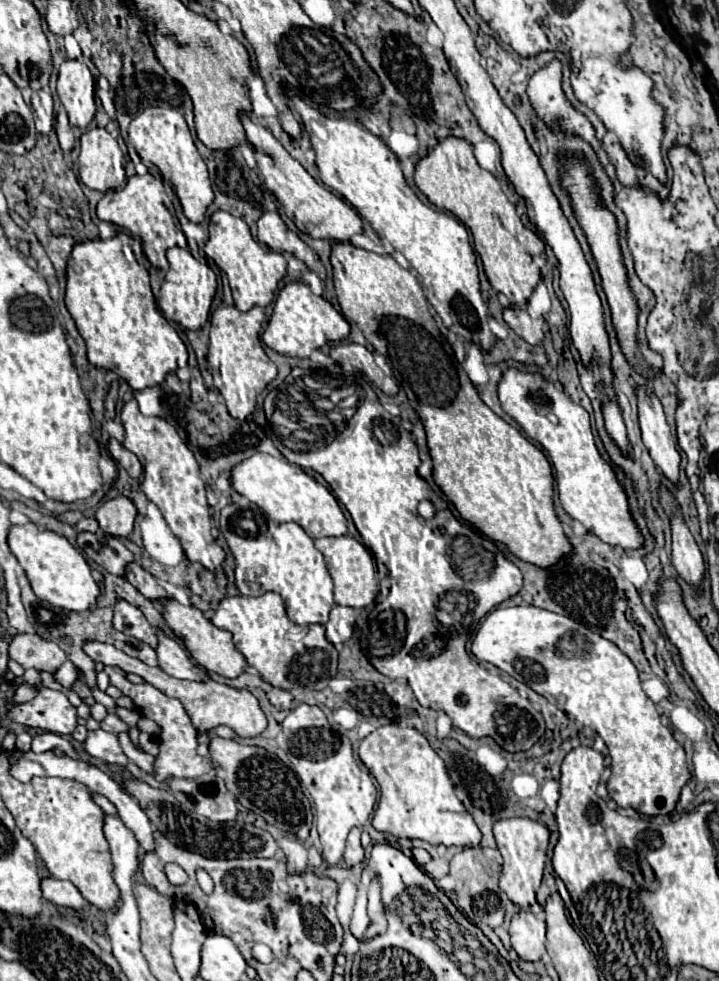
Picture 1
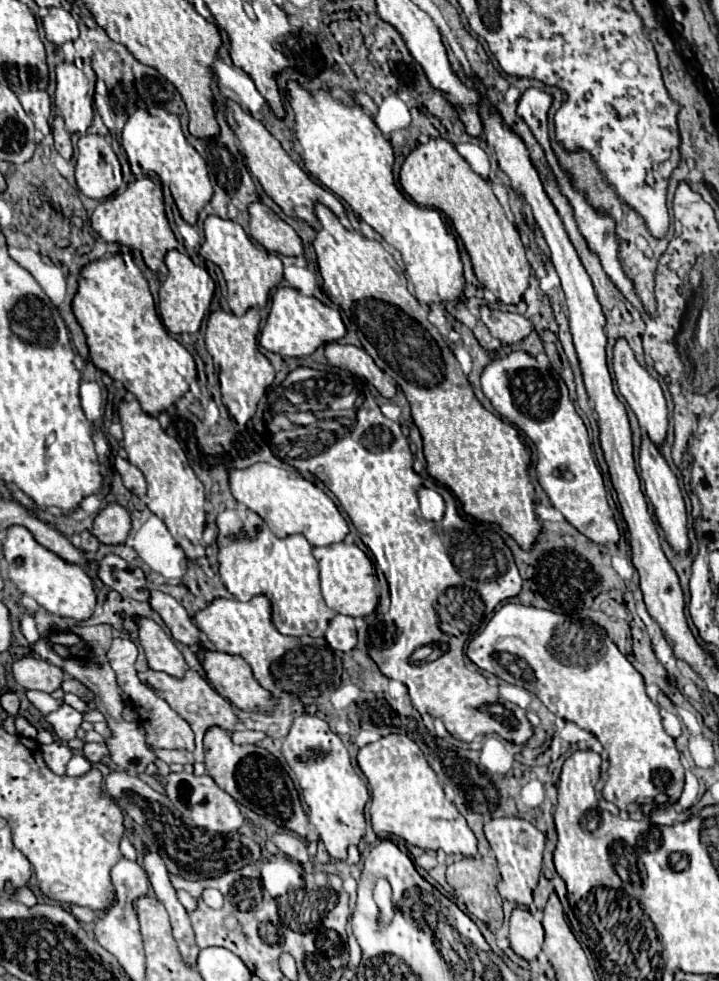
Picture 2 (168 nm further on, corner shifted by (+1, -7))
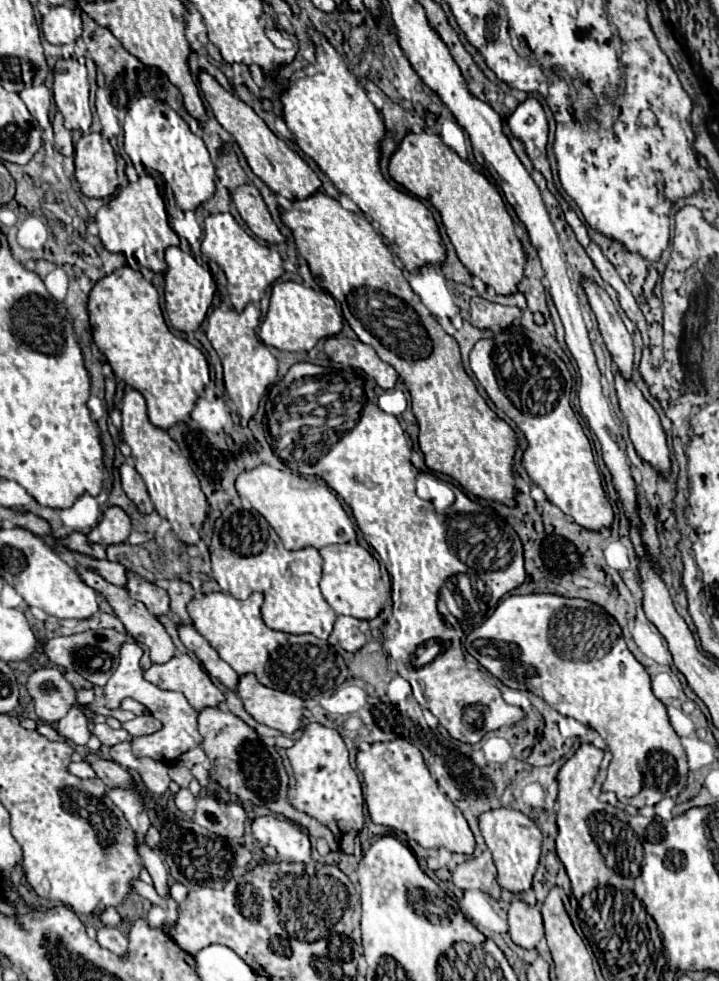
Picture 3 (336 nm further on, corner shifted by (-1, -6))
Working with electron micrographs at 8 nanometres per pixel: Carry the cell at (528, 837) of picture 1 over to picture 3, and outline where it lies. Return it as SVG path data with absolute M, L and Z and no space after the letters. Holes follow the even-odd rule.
M496 808L480 814L478 818L480 832L486 840L486 846L492 852L496 870L498 870L498 884L504 890L510 892L524 892L530 890L534 872L538 868L538 858L540 858L540 846L542 846L542 832L530 820L526 814L514 810L514 808Z

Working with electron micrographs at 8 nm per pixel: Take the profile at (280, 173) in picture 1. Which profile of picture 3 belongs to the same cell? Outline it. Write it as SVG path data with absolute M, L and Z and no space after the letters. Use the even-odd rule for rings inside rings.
M200 72L198 80L200 80L200 88L202 88L202 92L204 92L204 98L208 100L208 104L210 104L210 108L212 108L216 120L220 122L220 126L222 126L224 130L228 130L228 132L234 136L234 140L238 142L242 154L246 156L246 162L248 162L248 166L252 168L252 172L254 172L272 192L278 192L278 194L282 194L282 196L288 198L288 200L290 200L290 196L296 198L296 200L302 200L302 198L306 198L306 196L310 196L310 194L314 194L316 190L322 188L322 184L320 184L318 176L314 174L314 170L298 156L298 152L294 152L284 140L280 140L280 138L266 126L266 122L264 122L248 104L244 104L244 102L242 102L238 96L234 96L232 92L224 90L224 88L216 82L216 78L210 76L208 72Z

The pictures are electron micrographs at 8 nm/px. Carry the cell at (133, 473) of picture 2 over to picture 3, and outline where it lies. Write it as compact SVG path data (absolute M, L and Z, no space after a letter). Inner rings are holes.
M122 464L122 468L120 468L120 478L122 478L122 488L124 488L126 496L136 504L136 508L138 508L142 514L150 514L150 512L154 510L154 506L152 506L152 502L150 502L146 484L142 482L142 478L140 478L140 474L134 470L134 466Z

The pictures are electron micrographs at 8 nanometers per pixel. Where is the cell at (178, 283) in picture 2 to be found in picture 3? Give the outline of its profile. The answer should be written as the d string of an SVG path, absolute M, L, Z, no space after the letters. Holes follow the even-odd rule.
M168 248L166 250L166 288L164 288L164 300L166 300L166 314L172 322L172 326L180 332L194 332L200 328L202 320L206 318L206 312L212 304L217 291L217 282L209 269L209 262L198 263L190 254L184 254L180 248Z

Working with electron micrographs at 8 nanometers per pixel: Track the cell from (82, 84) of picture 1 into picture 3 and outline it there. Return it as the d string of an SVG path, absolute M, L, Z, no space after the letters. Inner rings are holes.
M60 58L54 66L54 100L64 116L64 126L68 130L90 130L92 112L88 102L88 76L86 66L78 60Z

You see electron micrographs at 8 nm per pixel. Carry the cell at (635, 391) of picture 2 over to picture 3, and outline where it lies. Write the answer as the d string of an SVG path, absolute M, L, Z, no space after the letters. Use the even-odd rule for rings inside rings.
M582 276L582 288L588 296L588 302L596 314L600 334L614 358L614 364L620 368L624 378L632 376L632 362L634 362L634 346L632 336L628 334L622 318L618 316L610 296L600 288L594 280Z

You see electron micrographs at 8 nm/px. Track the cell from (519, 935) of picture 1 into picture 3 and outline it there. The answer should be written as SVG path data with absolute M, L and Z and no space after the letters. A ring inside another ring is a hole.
M514 900L508 908L508 924L510 938L514 944L532 950L544 938L542 916L536 906L528 906L522 900Z

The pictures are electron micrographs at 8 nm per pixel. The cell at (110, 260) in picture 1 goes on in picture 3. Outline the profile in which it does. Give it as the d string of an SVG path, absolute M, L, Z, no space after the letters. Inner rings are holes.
M130 266L114 270L92 288L88 312L94 342L114 374L146 398L150 422L168 430L188 418L210 380L208 362L196 346L168 330L152 282L144 280L144 276Z

